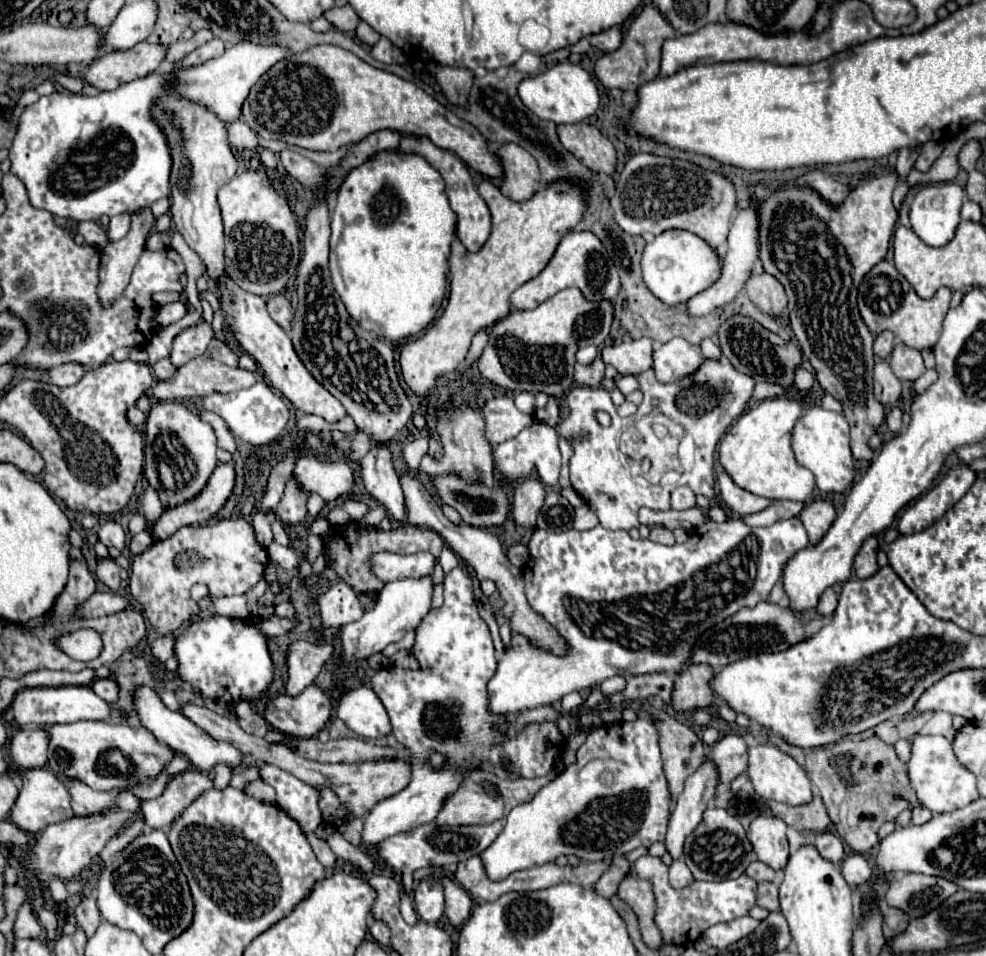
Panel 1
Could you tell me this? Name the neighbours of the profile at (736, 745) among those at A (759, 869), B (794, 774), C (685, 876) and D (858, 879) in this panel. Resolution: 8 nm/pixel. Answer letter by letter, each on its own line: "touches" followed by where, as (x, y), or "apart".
A: apart
B: touches (747, 757)
C: apart
D: apart

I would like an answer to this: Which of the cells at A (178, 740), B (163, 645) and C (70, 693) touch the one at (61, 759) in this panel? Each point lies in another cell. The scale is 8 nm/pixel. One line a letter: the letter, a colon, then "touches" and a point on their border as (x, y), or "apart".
A: touches (158, 739)
B: apart
C: touches (78, 721)

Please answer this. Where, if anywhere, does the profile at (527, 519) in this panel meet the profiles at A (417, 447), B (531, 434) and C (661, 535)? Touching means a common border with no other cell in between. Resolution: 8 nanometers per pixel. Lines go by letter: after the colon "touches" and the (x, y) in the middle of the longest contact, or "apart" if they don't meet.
A: apart
B: touches (535, 476)
C: apart

